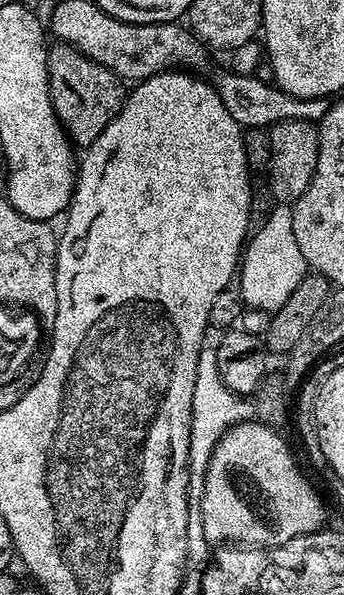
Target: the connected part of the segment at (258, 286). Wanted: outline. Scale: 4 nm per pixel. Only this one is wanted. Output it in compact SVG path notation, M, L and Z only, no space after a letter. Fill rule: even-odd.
M277 204L274 207L274 210L266 216L261 230L254 229L252 231L239 263L239 282L241 278L239 293L244 305L254 310L268 310L270 312L277 310L283 305L287 300L287 296L291 296L291 292L295 292L295 288L299 288L303 277L303 263L301 261L301 253L299 252L299 244L295 240L292 209L285 204Z

